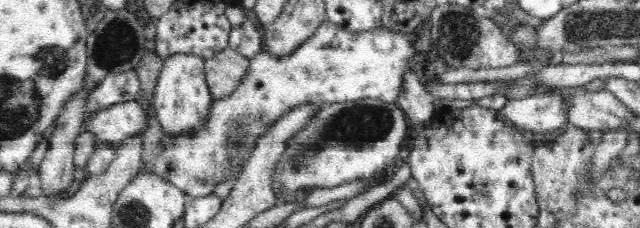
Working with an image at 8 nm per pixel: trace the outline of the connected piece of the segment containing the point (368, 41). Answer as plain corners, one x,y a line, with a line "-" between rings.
324,20
316,33
308,38
302,46
292,50
288,56
272,56
267,50
262,50
250,59
248,72
242,78
240,86
226,98
214,100
210,108
210,116
202,130
192,134
180,134
178,138
163,138
163,151
149,163
144,163
143,172
156,175
170,181
180,190
183,190
188,199
208,196
214,187
226,178
237,176
242,170
251,150
254,150
256,141
265,135
270,125
287,113
292,107
304,103
316,105
338,102
359,101
360,99
383,99
384,102
394,103
398,94
402,92
402,76
406,70
414,68
414,46
412,36
393,32
384,27
376,30
367,30
362,33
352,33
344,27
339,27
329,20

